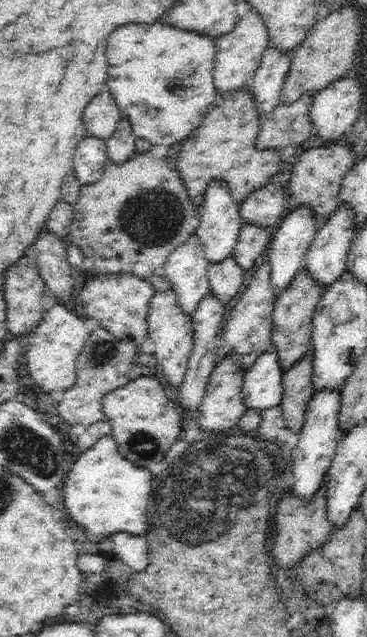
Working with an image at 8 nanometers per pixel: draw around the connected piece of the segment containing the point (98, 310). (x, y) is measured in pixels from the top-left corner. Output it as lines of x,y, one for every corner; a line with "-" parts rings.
120,272
114,276
100,276
92,274
86,276
84,290
79,294
82,298
84,312
90,318
96,318
100,326
107,329
120,340
132,340
137,345
137,352
143,341
149,336
148,332
148,308
152,298
152,283
147,278
134,276
131,272

